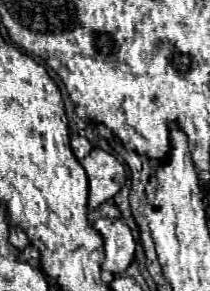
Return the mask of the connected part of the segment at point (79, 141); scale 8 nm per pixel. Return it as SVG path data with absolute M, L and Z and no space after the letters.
M76 135L70 140L71 149L78 160L83 159L92 150L93 146L86 137Z

